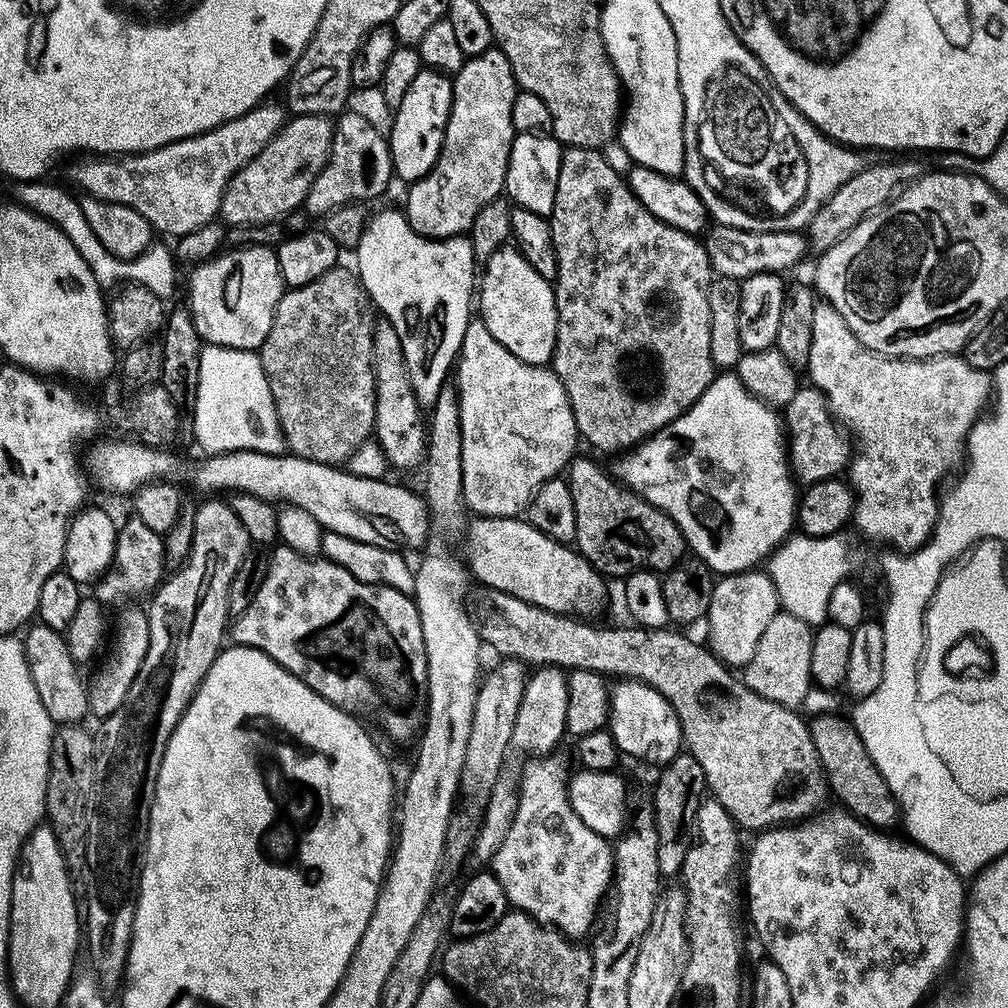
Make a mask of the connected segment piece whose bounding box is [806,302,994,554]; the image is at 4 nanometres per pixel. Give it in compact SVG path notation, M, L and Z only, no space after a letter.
M827 302L817 303L814 310L814 342L810 342L806 375L812 379L811 387L828 400L833 416L854 441L856 453L846 469L847 479L856 492L854 528L866 539L888 544L884 546L904 554L921 548L932 537L940 513L941 501L938 496L936 500L936 491L944 475L961 463L968 436L993 395L993 377L970 366L960 354L927 356L925 360L879 356L853 334L846 326L846 318Z

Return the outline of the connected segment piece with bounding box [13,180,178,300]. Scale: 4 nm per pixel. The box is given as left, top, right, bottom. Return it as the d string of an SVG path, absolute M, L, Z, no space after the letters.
M39 180L17 183L15 196L13 196L15 201L29 211L45 216L49 222L62 230L62 234L66 234L66 238L70 238L70 242L74 242L74 250L78 250L78 254L82 254L83 261L90 266L91 273L94 274L95 281L98 282L101 289L110 290L115 287L117 282L129 282L146 286L160 299L170 299L169 297L176 288L178 264L174 259L173 249L169 245L167 248L164 244L153 242L149 244L145 252L134 259L118 259L114 254L110 254L110 250L106 250L106 246L102 246L102 242L98 242L98 234L94 234L94 230L90 230L90 222L86 222L86 214L82 214L79 199L75 195L68 194L64 189L45 182Z

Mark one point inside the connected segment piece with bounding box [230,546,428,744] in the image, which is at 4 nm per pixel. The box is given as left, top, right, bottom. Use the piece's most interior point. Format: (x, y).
(360, 646)

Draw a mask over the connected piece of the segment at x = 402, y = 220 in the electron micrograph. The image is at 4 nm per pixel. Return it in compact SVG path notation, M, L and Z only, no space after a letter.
M388 208L385 212L378 213L377 216L375 213L369 219L366 230L360 239L360 245L354 249L354 256L356 256L354 268L358 273L358 279L360 284L367 290L368 298L372 301L375 311L383 319L388 320L390 326L394 326L394 330L398 330L398 338L402 338L402 354L406 354L406 370L410 370L410 382L414 386L414 394L418 398L418 402L422 406L431 406L438 398L441 388L449 383L454 361L460 355L460 347L462 346L462 338L466 334L466 326L474 316L474 289L478 284L478 261L472 249L471 239L467 235L463 235L452 236L449 240L427 240L408 225L408 217L403 211L395 212L394 209Z

